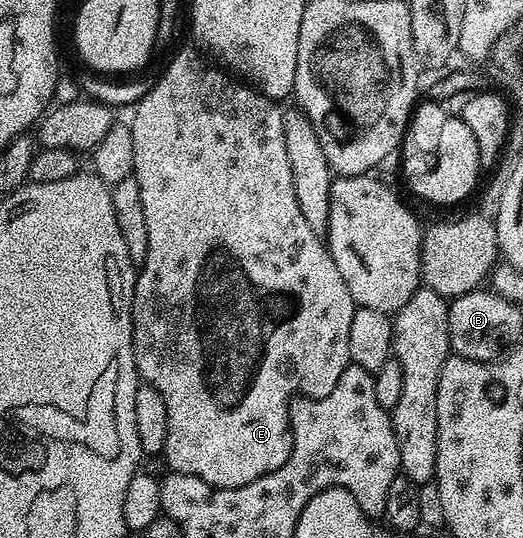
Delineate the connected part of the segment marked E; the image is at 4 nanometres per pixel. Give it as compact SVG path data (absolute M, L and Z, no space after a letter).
M178 51L170 56L163 76L151 88L148 86L143 98L134 104L135 116L129 120L133 133L134 176L141 189L145 229L149 229L149 249L145 261L138 268L131 302L133 357L140 380L157 389L157 393L165 397L165 409L169 409L169 437L165 452L168 468L201 477L201 481L211 487L240 487L285 465L291 452L292 433L287 404L292 398L300 395L320 399L333 393L337 377L341 377L349 362L349 324L353 321L356 306L345 285L345 277L341 277L341 269L337 269L324 240L309 229L301 213L301 205L297 205L297 197L293 193L293 169L289 169L289 153L285 153L284 108L246 82L235 77L227 79L226 70L210 67L197 52Z

